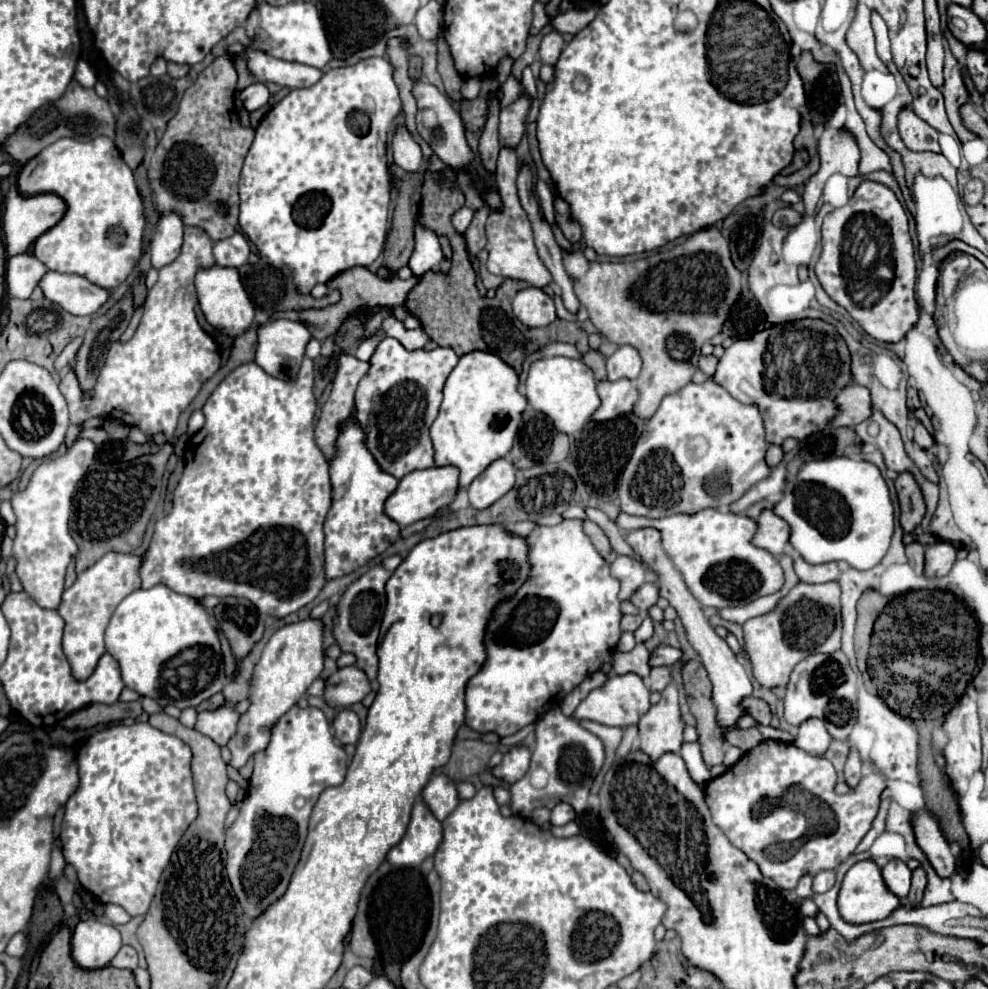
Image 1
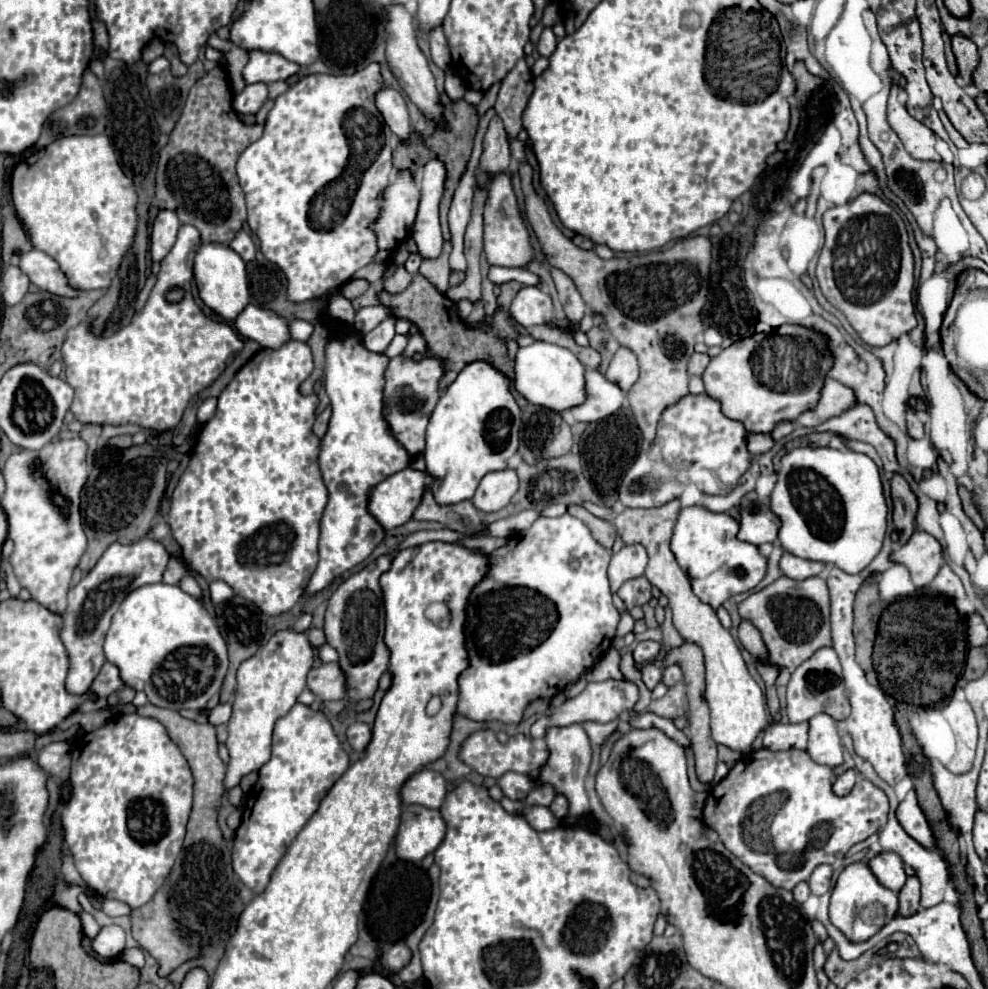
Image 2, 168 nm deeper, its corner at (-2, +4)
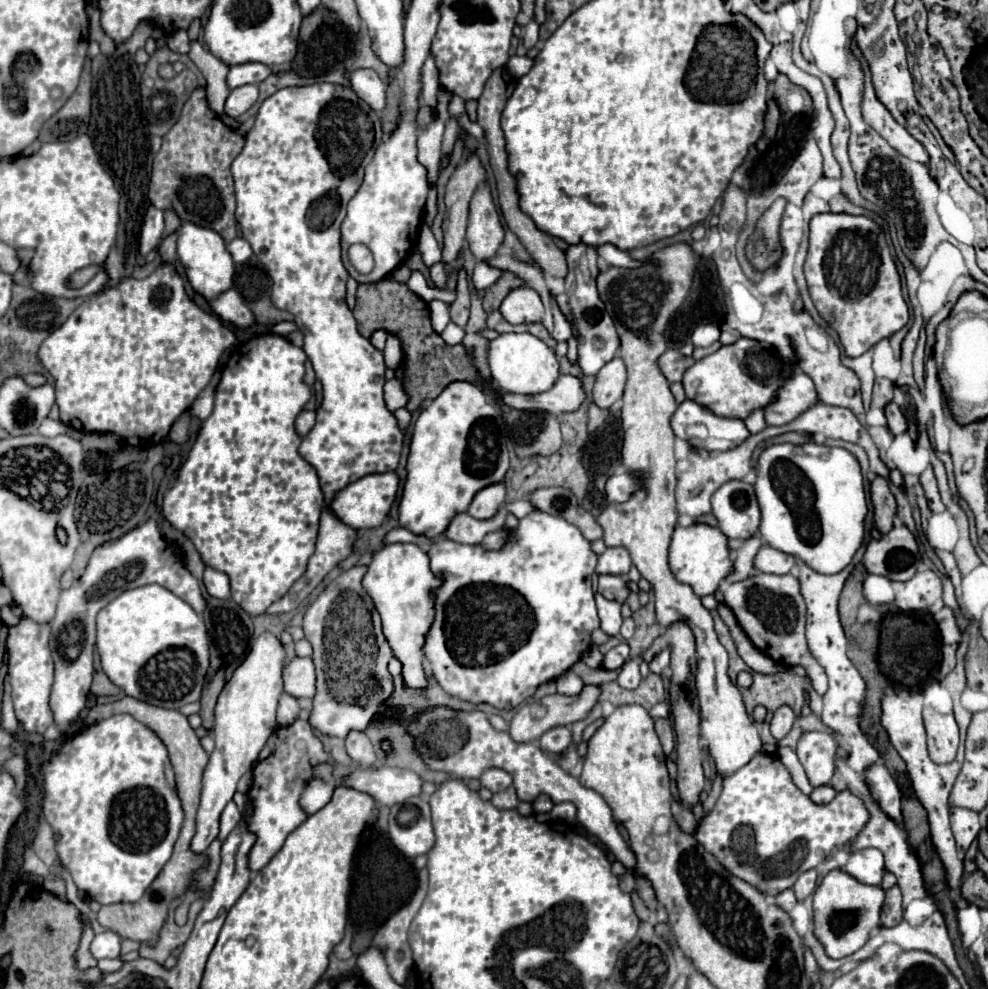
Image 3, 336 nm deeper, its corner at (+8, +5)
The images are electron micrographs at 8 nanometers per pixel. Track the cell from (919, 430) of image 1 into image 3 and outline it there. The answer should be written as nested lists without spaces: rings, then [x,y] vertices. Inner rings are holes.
[[[890,402],[884,410],[886,410],[886,418],[888,418],[888,426],[890,426],[892,434],[904,434],[908,426],[906,426],[906,418],[900,412],[900,408],[894,402]]]

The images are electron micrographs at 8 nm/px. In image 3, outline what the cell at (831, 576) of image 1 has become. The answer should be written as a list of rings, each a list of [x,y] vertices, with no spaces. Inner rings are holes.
[[[762,546],[756,560],[756,568],[760,572],[770,572],[770,574],[790,574],[792,566],[796,564],[796,558],[790,554],[784,554],[772,546]]]

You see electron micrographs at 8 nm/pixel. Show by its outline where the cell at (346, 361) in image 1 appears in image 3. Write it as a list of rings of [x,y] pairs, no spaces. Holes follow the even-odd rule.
[[[310,410],[300,412],[298,418],[296,418],[296,432],[298,432],[300,436],[306,436],[306,434],[312,430],[314,422],[316,422],[316,412],[310,412]]]

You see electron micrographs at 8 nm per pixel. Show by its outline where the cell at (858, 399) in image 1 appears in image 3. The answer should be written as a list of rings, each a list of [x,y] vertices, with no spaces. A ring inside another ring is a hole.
[[[796,372],[778,390],[776,402],[764,408],[766,422],[770,426],[790,424],[814,404],[818,404],[818,396],[816,396],[816,386],[812,384],[812,378],[806,376],[804,372]]]

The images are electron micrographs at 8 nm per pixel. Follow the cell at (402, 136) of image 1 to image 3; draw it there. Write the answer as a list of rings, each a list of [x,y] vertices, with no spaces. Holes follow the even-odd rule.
[[[354,70],[348,74],[350,88],[376,112],[382,112],[386,106],[386,84],[378,78],[374,70]]]

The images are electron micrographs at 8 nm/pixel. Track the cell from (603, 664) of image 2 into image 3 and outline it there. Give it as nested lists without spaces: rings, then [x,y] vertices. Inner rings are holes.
[[[628,660],[624,666],[622,666],[622,672],[618,674],[618,684],[622,688],[628,688],[628,690],[634,690],[638,688],[640,684],[640,662],[638,660]]]

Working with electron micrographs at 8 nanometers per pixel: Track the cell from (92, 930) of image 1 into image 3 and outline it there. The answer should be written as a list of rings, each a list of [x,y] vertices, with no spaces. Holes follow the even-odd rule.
[[[104,930],[100,934],[94,936],[92,944],[90,944],[90,952],[96,960],[100,958],[116,958],[120,954],[120,936],[112,930]]]

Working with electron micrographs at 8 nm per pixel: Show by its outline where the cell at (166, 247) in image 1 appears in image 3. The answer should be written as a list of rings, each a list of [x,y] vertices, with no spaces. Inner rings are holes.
[[[150,206],[144,218],[142,234],[140,234],[140,254],[142,256],[146,256],[150,250],[156,250],[158,242],[162,240],[162,232],[164,232],[164,212]]]

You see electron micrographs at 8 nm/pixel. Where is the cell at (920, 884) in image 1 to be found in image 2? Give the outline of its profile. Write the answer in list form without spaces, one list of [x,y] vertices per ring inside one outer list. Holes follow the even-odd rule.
[[[914,875],[908,877],[904,887],[900,889],[898,901],[900,901],[898,915],[910,917],[910,915],[914,915],[918,911],[918,907],[920,907],[920,881]]]

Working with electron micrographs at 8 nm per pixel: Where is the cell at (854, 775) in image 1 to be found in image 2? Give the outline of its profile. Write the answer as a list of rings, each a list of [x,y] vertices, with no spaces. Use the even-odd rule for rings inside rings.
[[[848,769],[846,773],[842,773],[842,775],[834,781],[832,791],[834,791],[836,795],[848,795],[848,793],[852,791],[852,787],[854,787],[854,781],[856,781],[856,771],[854,771],[854,769]]]

